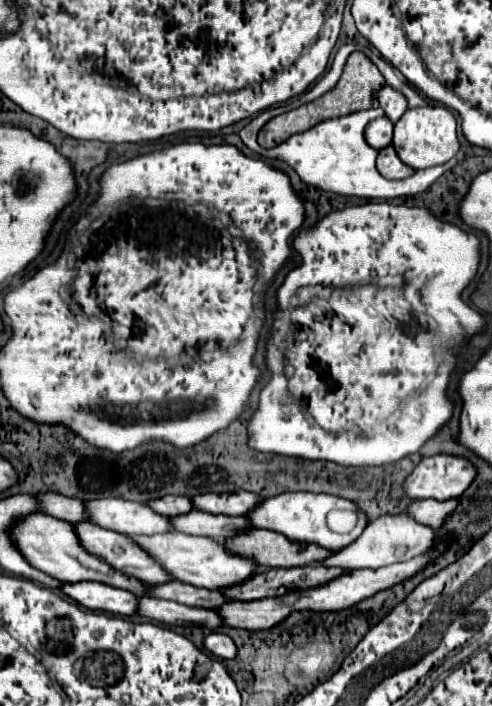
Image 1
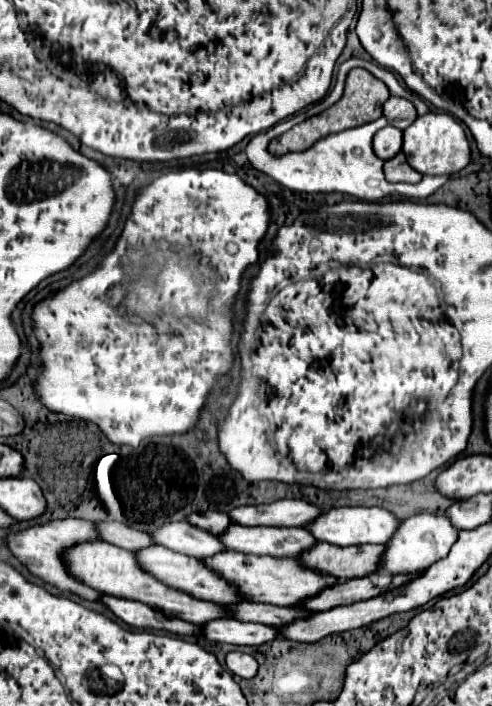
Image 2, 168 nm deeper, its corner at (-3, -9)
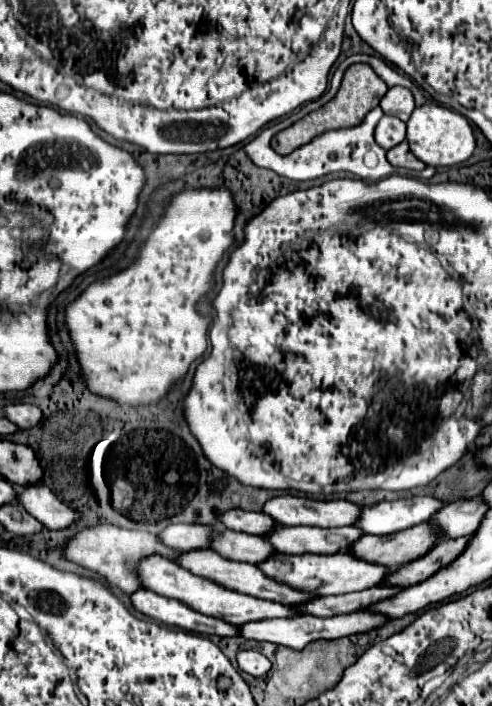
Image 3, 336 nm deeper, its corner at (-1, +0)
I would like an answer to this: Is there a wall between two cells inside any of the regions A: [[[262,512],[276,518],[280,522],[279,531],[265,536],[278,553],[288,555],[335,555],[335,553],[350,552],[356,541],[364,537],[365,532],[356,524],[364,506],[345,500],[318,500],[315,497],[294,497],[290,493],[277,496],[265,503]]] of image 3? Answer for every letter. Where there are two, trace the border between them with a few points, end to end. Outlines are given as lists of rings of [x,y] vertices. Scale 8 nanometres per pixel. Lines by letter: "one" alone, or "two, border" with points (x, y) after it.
A: two, border (280, 526), (318, 527), (355, 526)

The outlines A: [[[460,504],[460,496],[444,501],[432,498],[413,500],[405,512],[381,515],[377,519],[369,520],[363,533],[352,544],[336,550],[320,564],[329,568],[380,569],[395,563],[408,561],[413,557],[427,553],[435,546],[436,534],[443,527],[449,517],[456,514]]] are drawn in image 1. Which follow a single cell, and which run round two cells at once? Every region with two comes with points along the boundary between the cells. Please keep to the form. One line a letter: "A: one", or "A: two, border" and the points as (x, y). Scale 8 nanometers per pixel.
A: two, border (405, 512), (410, 513), (418, 521), (430, 525), (436, 531)

